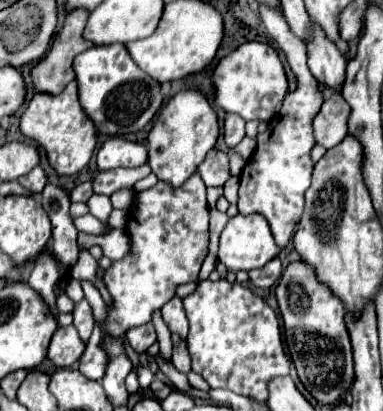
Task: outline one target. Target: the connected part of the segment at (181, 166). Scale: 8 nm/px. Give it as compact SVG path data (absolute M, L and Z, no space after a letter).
M198 89L178 91L166 105L162 105L154 119L148 135L148 163L160 181L168 181L170 185L178 187L206 159L208 151L218 139L218 133L218 115L208 97Z

